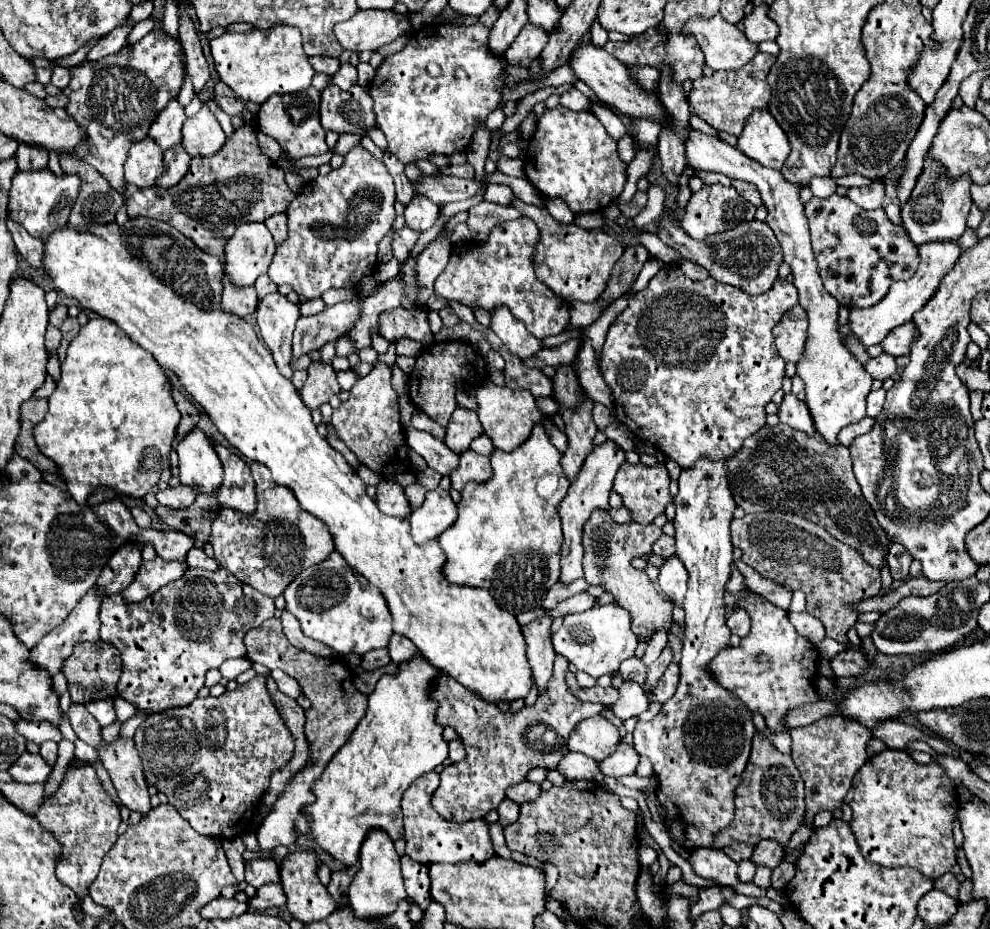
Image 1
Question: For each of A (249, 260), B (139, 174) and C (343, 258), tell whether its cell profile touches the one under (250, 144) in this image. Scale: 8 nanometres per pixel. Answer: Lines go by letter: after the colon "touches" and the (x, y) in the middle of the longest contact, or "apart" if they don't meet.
A: touches (236, 229)
B: touches (139, 187)
C: touches (290, 202)

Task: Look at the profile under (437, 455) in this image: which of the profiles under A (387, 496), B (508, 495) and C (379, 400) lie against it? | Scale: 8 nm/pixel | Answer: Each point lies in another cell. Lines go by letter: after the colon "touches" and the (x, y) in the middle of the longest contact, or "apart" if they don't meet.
A: apart
B: apart
C: touches (405, 439)

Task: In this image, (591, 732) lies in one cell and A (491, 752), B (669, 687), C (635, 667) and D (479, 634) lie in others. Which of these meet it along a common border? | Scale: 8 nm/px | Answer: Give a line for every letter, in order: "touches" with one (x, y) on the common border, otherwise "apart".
A: touches (576, 725)
B: apart
C: apart
D: apart

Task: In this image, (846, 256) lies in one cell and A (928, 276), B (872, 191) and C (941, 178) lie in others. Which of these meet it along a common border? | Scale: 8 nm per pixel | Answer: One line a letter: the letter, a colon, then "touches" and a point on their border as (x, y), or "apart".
A: touches (893, 283)
B: touches (860, 206)
C: touches (909, 237)

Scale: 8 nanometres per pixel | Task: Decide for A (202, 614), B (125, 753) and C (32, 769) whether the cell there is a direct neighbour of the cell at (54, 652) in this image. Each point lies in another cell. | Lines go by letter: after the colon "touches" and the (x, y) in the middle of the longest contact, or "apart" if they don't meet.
A: touches (99, 618)
B: apart
C: apart

